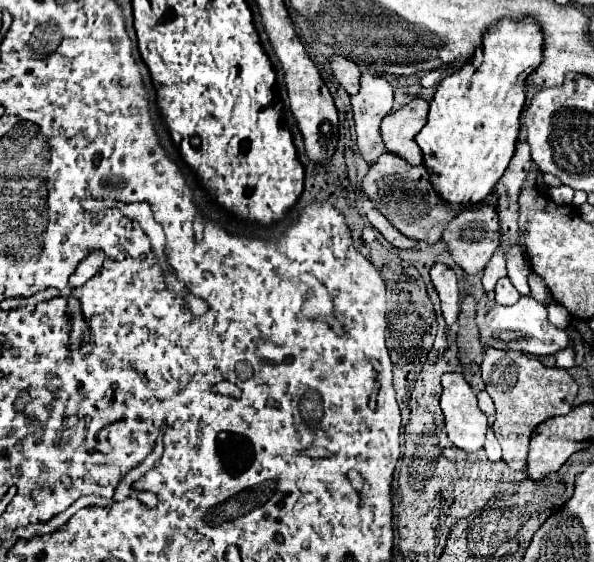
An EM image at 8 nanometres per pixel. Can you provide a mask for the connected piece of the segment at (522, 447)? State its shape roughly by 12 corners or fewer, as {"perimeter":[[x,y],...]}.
{"perimeter":[[496,348],[482,378],[502,460],[526,470],[534,428],[572,410],[562,368]]}

